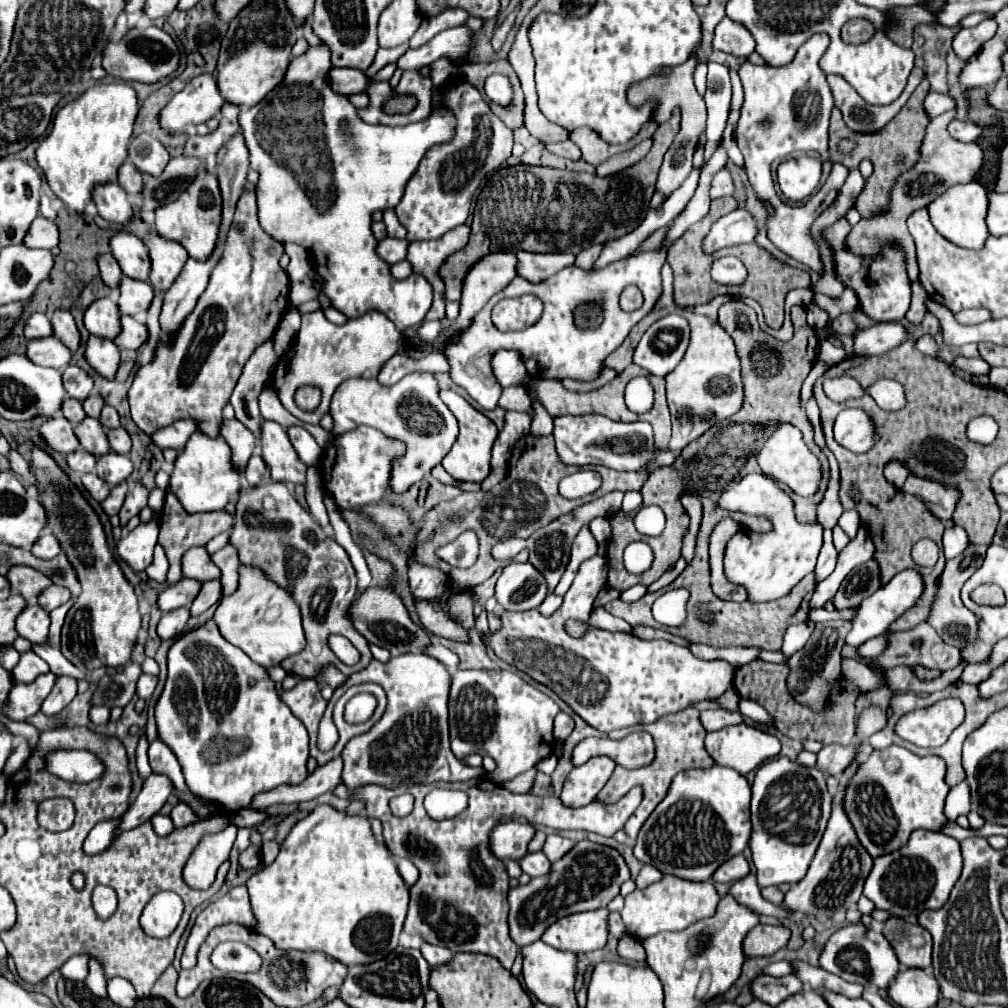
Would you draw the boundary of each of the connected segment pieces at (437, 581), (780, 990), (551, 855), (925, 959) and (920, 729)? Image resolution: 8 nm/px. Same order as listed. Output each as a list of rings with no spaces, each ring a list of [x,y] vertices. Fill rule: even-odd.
[[[412,561],[408,569],[408,581],[410,581],[410,591],[414,597],[440,599],[446,591],[448,575],[434,567],[426,567]]]
[[[758,975],[752,983],[752,993],[756,999],[770,1003],[776,1007],[782,1003],[786,997],[802,991],[802,983],[794,975],[786,977],[770,977],[770,975]]]
[[[550,834],[546,839],[546,845],[544,845],[544,853],[546,853],[546,857],[550,861],[556,861],[558,857],[566,855],[566,851],[570,851],[572,845],[574,843],[570,839],[566,839],[566,837],[562,837],[559,834]]]
[[[890,917],[882,933],[894,947],[902,967],[932,967],[932,935],[924,927],[910,925],[900,917]]]
[[[944,699],[928,709],[916,709],[906,713],[898,725],[896,733],[918,745],[918,747],[940,747],[965,718],[965,708],[959,699]]]

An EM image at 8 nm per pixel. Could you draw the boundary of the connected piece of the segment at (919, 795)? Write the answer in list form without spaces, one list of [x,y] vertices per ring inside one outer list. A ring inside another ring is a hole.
[[[904,747],[872,751],[846,791],[846,813],[858,831],[858,839],[872,857],[898,851],[908,843],[914,829],[940,831],[948,823],[944,815],[944,799],[950,787],[944,781],[944,773],[946,765],[936,755],[918,757]],[[872,819],[874,829],[870,823]]]

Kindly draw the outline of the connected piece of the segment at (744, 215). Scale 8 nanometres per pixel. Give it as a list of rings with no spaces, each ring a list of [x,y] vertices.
[[[736,209],[712,225],[708,237],[704,239],[704,251],[712,253],[722,247],[752,243],[756,233],[758,233],[758,227],[756,227],[754,215],[746,209]]]

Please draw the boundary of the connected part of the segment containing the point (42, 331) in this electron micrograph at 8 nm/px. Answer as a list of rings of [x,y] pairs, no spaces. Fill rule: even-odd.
[[[34,313],[32,317],[28,317],[26,327],[24,327],[24,335],[26,335],[28,341],[54,335],[52,333],[52,325],[50,325],[50,317],[42,315],[42,313]]]

